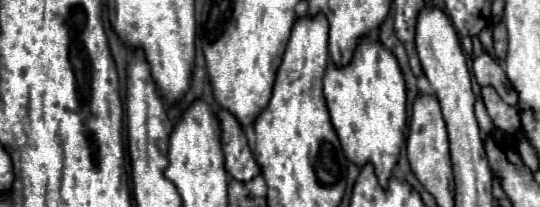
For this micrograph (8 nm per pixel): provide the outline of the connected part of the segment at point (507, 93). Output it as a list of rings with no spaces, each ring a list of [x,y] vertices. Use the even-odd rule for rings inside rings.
[[[481,53],[473,61],[473,75],[481,87],[493,87],[507,105],[517,105],[517,93],[513,91],[503,67],[497,65],[487,53]]]

